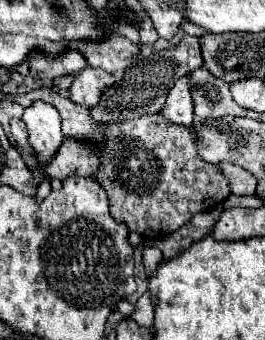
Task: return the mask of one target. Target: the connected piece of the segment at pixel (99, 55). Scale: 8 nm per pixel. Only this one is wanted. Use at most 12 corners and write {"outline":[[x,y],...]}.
{"outline":[[115,30],[103,42],[73,42],[91,68],[127,70],[141,54]]}

